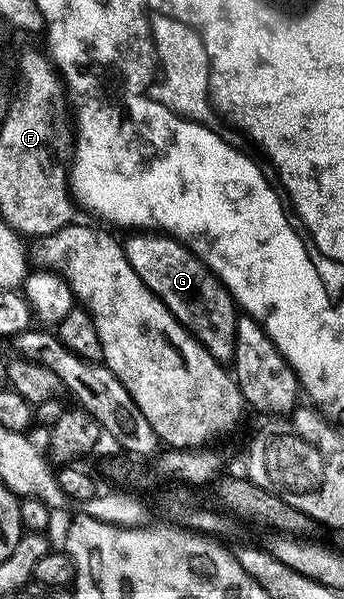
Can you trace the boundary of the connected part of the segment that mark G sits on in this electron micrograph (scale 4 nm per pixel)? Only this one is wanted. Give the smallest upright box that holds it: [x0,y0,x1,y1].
[121,233,239,361]

